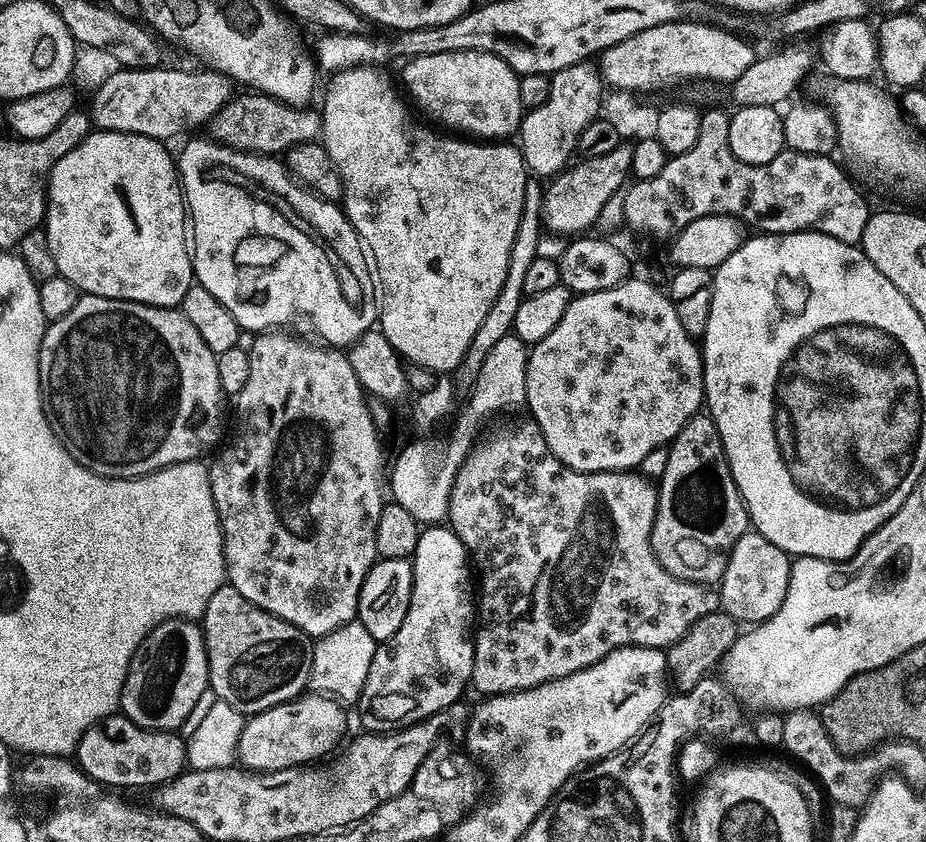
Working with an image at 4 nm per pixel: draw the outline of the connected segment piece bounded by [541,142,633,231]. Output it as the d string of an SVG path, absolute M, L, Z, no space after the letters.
M622 142L610 150L609 154L596 155L581 159L574 168L569 167L559 173L547 185L544 194L541 217L543 225L550 231L557 228L578 228L582 224L593 225L600 216L607 201L621 191L620 187L631 175L633 164L632 144Z

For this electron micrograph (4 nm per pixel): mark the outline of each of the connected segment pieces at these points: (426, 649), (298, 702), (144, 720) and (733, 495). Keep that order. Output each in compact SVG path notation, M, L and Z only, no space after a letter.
M428 526L423 529L418 538L416 551L410 557L412 561L412 593L410 594L410 606L406 610L406 618L402 618L402 626L392 635L389 640L383 641L377 647L374 654L374 662L370 662L370 674L366 674L366 686L362 690L358 701L360 708L360 724L365 733L383 734L386 732L399 732L403 728L408 728L411 724L417 724L419 720L424 720L427 716L433 716L435 712L443 712L455 705L456 700L464 692L464 687L469 687L472 679L472 650L474 647L474 628L468 625L468 619L474 616L474 588L468 585L468 568L470 572L470 557L464 543L456 537L455 532L448 526Z
M301 694L270 710L257 712L242 730L239 763L254 772L277 772L283 768L308 766L313 762L323 761L329 754L337 751L336 743L344 736L344 727L348 724L344 711L345 705L333 697Z
M167 620L152 631L136 651L132 665L128 667L126 682L122 686L119 711L143 728L153 728L155 732L180 730L188 720L188 715L200 704L204 691L209 691L208 647L204 645L204 633L199 623L190 620Z
M707 414L691 416L667 454L666 470L658 480L652 549L671 576L689 584L715 585L724 577L733 546L750 528L748 508L732 477L718 426Z

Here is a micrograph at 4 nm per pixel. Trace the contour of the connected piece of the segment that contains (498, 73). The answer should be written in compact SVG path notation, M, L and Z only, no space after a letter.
M453 50L442 54L418 56L407 61L403 87L412 91L411 99L428 108L436 120L465 128L476 138L508 138L519 129L526 113L520 95L521 77L507 59L492 52Z

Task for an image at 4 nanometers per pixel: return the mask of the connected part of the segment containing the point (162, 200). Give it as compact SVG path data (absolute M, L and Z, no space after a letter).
M92 130L81 144L74 146L74 150L66 153L52 168L46 193L46 219L42 227L50 242L50 254L54 254L57 273L66 277L70 282L74 282L74 286L78 286L81 293L111 300L129 300L139 304L149 304L155 308L176 308L186 298L186 290L190 290L194 282L190 251L190 224L186 219L184 190L177 161L164 148L167 148L165 141L156 140L152 136L143 136L134 132Z

